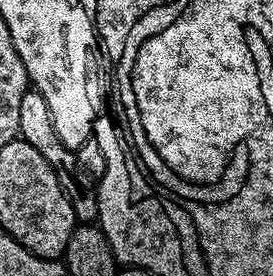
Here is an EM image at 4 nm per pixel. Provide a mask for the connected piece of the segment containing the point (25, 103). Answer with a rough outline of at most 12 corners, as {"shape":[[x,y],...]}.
{"shape":[[26,89],[20,141],[55,172],[78,223],[98,221],[97,186],[59,140],[47,100]]}

